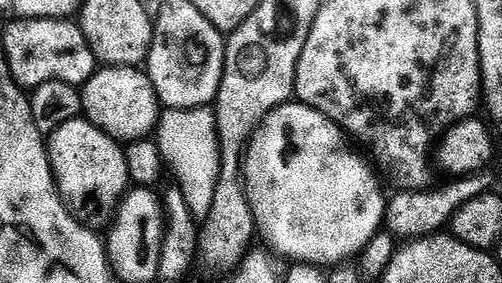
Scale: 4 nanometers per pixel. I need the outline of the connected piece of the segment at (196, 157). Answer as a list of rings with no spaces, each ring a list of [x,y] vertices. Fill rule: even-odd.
[[[211,108],[167,109],[161,112],[154,133],[167,168],[172,169],[175,184],[179,185],[192,216],[207,218],[214,203],[214,187],[220,174],[220,148],[216,134],[216,115]]]

